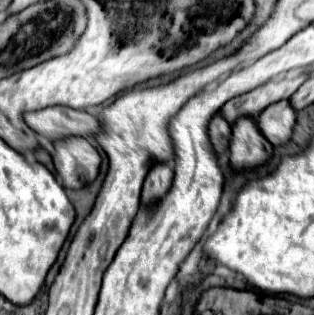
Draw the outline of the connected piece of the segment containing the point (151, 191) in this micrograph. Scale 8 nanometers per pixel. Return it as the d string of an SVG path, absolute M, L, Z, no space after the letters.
M158 162L152 166L152 170L148 172L146 180L144 180L144 188L142 188L142 200L144 202L154 202L156 198L162 198L162 194L166 194L166 190L170 188L172 182L172 170L166 162Z

